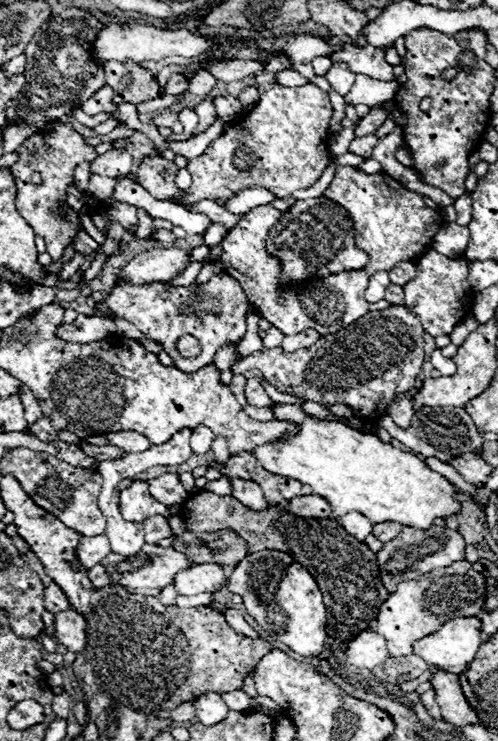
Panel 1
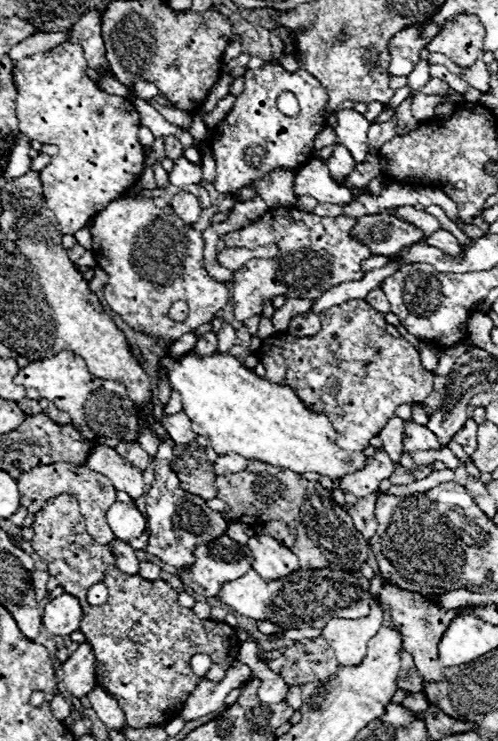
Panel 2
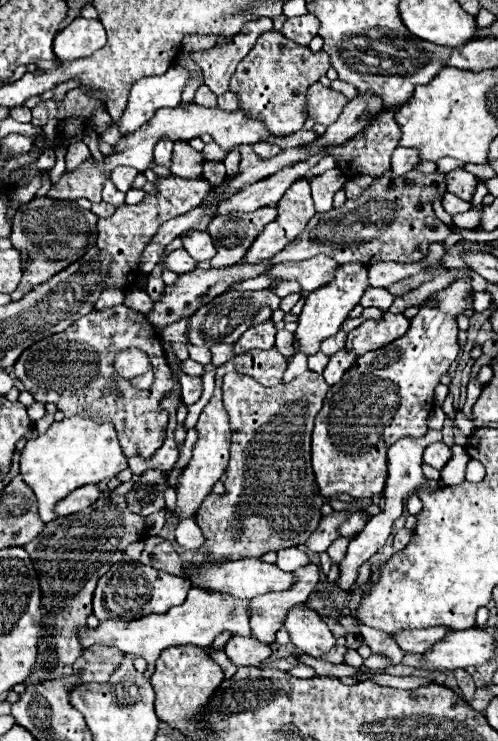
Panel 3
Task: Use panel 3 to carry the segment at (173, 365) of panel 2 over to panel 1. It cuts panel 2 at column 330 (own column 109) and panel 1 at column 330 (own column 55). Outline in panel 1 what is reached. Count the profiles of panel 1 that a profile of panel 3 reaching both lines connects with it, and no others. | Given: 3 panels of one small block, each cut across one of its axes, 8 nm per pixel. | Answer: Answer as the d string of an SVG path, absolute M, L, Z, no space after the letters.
M274 404L272 408L274 408L274 416L278 420L300 422L302 424L300 432L284 444L260 446L258 450L254 450L254 456L258 458L258 462L262 462L262 466L268 472L310 484L318 496L322 496L322 498L326 498L326 502L330 502L332 512L328 518L340 520L340 516L344 516L346 512L356 510L362 516L366 516L372 524L398 522L398 524L404 524L410 528L428 530L430 526L434 526L436 518L444 520L444 518L456 516L460 512L460 502L456 500L456 496L460 494L458 488L454 484L450 484L450 480L444 478L442 474L430 470L426 466L426 462L422 462L412 452L394 448L392 444L382 442L374 434L362 434L340 422L320 422L320 420L304 414L302 406Z

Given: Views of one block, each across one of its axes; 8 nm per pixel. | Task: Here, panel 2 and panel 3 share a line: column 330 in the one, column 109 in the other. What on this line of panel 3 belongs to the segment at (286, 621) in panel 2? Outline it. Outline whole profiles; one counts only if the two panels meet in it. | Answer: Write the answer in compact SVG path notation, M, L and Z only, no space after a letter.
M120 560L116 566L100 578L96 592L94 592L94 616L104 620L120 620L120 622L132 622L148 614L164 614L172 606L178 606L184 602L188 590L192 588L192 582L186 576L172 576L162 570L156 570L152 566L144 566L138 560Z

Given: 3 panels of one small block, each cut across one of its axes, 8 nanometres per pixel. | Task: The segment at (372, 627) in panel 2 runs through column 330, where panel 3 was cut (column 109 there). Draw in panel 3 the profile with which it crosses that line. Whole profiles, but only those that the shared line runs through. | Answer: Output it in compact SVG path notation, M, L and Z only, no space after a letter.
M192 588L184 600L184 604L174 606L166 614L148 614L136 622L100 622L98 628L82 626L78 632L82 650L92 646L114 646L122 654L142 656L148 664L156 662L162 650L174 646L198 646L206 648L220 632L232 632L240 636L252 636L248 626L248 600L236 600L226 592L202 592Z

